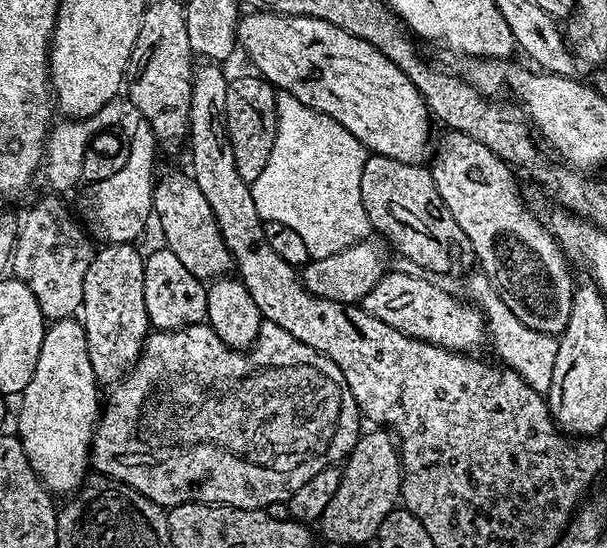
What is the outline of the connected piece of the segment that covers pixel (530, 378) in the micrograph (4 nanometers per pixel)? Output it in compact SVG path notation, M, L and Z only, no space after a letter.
M475 271L464 281L463 296L467 302L474 303L482 312L487 322L487 338L493 345L495 353L510 370L517 372L532 389L545 394L551 388L553 366L556 365L556 354L559 349L557 336L539 333L528 328L512 314L512 309L505 305L499 293L492 286L486 274Z

